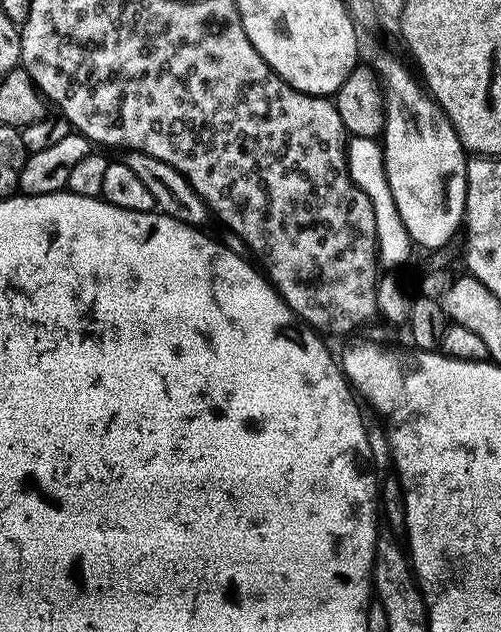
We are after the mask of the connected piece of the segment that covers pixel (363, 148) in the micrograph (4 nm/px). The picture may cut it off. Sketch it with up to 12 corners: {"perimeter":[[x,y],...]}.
{"perimeter":[[376,139],[347,140],[348,172],[370,197],[381,264],[414,252]]}

